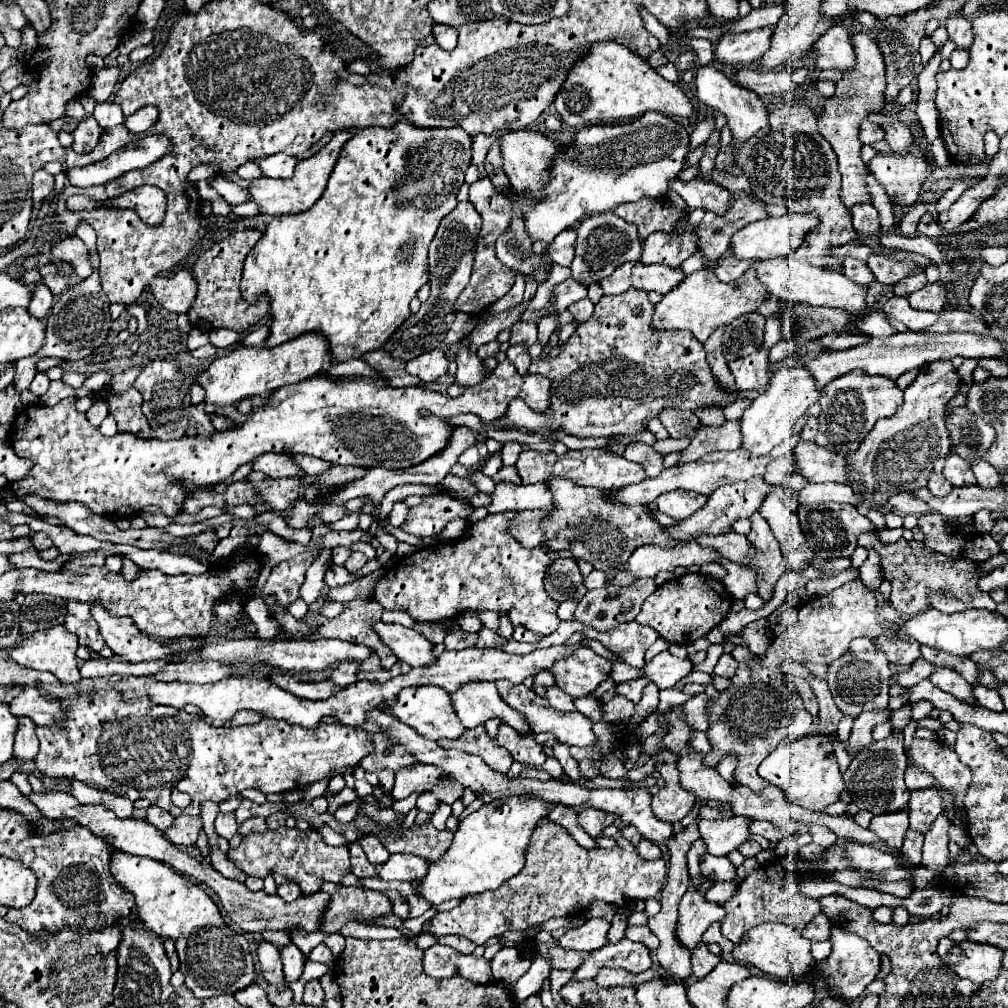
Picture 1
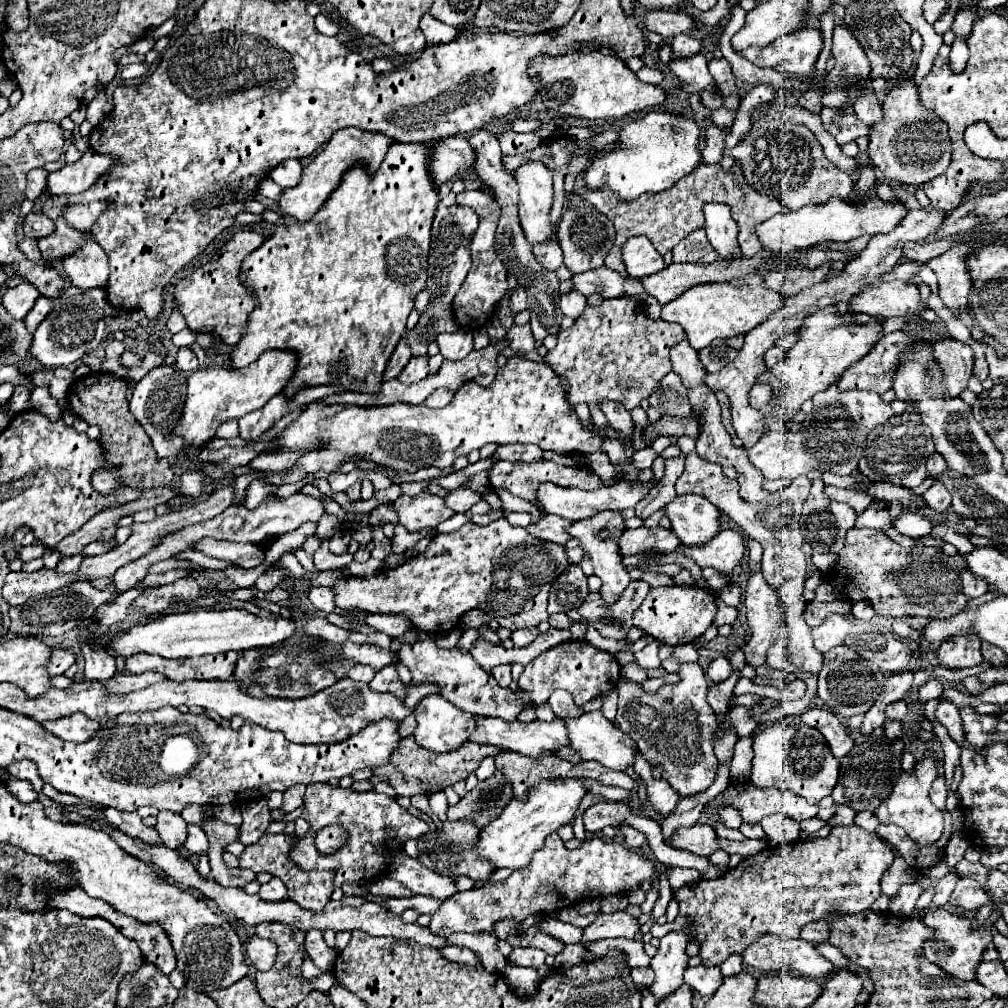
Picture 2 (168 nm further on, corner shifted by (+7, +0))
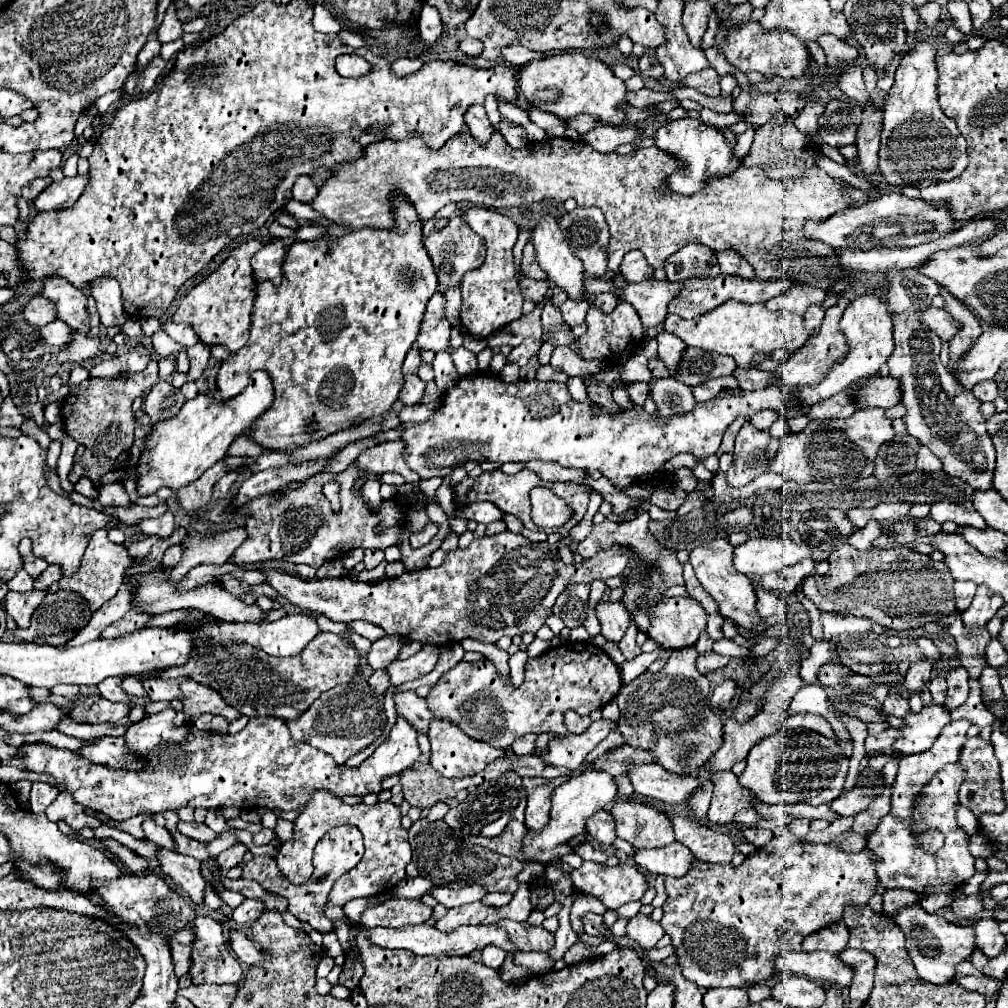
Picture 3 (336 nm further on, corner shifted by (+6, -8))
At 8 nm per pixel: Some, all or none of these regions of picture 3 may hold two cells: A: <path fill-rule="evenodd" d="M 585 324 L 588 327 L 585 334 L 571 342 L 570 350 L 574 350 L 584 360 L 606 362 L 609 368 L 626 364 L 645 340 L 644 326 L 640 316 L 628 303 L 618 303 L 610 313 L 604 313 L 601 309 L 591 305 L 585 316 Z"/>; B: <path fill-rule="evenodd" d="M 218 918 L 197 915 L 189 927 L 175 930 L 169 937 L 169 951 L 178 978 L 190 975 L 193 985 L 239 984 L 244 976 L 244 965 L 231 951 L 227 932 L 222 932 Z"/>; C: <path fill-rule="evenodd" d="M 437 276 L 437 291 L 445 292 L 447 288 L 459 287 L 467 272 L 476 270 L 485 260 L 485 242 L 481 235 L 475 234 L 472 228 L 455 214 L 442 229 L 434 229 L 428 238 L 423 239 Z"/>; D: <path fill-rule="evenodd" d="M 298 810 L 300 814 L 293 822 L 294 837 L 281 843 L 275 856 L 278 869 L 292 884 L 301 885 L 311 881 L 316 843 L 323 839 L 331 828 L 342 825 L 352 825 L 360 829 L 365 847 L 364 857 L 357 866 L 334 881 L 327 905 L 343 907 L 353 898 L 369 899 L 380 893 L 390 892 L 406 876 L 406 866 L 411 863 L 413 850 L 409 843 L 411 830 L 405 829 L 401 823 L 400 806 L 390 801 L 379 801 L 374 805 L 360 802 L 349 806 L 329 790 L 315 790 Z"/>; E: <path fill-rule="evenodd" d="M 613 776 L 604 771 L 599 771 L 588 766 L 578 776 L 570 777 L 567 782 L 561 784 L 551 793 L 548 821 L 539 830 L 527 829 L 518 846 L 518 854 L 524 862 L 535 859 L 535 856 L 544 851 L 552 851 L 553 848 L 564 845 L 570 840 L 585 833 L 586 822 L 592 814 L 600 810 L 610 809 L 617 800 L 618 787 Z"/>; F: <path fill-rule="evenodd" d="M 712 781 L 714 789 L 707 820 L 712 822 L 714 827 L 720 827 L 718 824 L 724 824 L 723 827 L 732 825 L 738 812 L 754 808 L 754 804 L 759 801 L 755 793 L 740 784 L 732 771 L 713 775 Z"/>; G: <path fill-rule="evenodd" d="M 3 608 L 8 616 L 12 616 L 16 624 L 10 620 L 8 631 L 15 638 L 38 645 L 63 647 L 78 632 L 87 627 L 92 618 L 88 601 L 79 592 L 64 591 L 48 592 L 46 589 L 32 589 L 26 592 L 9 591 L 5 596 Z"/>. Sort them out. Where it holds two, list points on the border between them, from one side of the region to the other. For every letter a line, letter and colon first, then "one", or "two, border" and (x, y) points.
A: one
B: two, border (190, 926), (193, 940), (190, 945), (190, 965), (186, 972), (187, 974)
C: one
D: one
E: one
F: one
G: two, border (48, 592), (31, 613), (30, 621), (26, 626), (20, 627), (15, 624)

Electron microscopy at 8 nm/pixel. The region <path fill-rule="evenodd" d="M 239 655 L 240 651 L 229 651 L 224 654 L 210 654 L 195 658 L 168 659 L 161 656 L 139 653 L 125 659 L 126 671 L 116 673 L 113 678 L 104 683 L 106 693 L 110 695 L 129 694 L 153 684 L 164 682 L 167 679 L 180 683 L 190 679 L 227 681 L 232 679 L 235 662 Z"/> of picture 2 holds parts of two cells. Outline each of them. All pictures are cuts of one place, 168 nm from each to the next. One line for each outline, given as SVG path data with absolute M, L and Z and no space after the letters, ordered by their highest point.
M240 651L224 654L210 654L195 658L168 659L161 656L139 653L125 659L126 671L130 674L144 674L147 671L162 674L168 680L180 682L190 679L220 680L232 679L235 662Z
M124 671L122 673L116 673L115 676L107 680L104 685L106 693L110 695L122 695L142 690L143 688L166 680L167 678L165 678L165 676L155 672L147 671L144 674L136 675Z

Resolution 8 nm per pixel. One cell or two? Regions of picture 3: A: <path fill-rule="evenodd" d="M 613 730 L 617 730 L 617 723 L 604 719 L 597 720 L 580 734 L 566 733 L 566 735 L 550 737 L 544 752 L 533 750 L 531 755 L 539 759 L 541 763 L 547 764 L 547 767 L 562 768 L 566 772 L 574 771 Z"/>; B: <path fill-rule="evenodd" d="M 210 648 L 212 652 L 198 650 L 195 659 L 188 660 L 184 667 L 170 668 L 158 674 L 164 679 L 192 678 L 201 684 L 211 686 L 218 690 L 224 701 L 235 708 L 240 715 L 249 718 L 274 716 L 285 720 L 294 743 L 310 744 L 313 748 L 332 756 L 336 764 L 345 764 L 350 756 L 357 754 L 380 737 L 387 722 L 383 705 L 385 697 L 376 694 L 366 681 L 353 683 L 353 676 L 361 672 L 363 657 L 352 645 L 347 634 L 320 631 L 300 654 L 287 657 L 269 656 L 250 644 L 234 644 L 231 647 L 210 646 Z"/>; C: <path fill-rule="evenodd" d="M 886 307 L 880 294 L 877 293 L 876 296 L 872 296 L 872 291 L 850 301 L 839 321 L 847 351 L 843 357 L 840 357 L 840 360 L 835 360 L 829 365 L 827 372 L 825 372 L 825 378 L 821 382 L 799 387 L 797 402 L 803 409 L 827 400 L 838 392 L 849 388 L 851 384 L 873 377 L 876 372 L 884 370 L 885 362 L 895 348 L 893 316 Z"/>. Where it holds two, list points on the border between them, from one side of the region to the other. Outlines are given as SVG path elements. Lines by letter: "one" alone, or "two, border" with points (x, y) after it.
A: one
B: two, border (352, 681), (340, 683), (324, 691), (298, 716), (286, 721)
C: one

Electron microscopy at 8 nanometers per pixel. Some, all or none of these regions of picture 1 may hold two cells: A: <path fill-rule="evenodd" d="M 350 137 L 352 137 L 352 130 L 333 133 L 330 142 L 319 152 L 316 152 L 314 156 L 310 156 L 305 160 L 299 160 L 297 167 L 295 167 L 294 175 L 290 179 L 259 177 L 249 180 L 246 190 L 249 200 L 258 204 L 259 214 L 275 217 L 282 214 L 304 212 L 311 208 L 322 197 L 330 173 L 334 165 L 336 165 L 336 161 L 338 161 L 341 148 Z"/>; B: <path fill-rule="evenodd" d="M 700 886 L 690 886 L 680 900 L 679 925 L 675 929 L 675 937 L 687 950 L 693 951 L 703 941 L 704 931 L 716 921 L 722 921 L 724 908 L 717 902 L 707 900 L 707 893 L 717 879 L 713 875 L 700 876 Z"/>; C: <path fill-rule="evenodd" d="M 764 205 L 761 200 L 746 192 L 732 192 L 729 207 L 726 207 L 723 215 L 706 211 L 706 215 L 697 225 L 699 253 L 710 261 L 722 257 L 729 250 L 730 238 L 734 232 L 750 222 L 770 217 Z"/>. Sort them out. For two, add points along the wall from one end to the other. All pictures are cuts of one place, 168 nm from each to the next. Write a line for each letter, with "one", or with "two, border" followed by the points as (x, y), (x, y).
A: one
B: one
C: one

